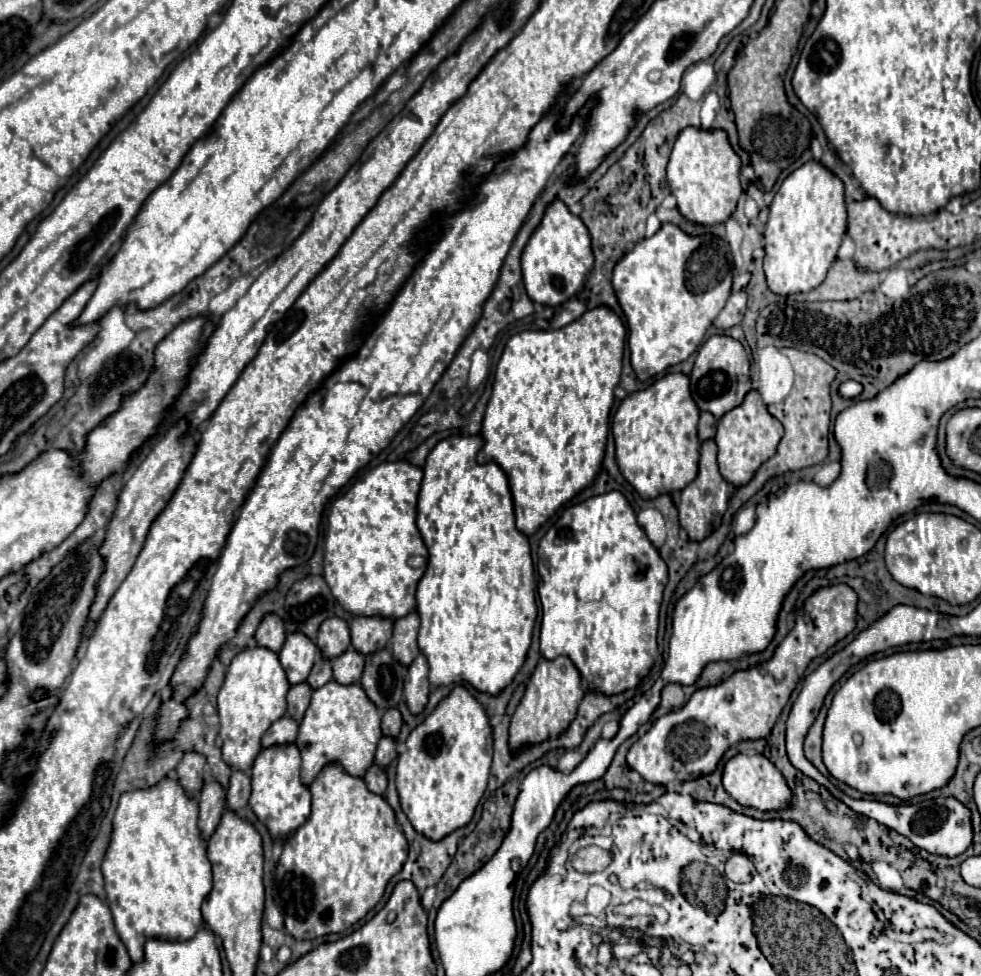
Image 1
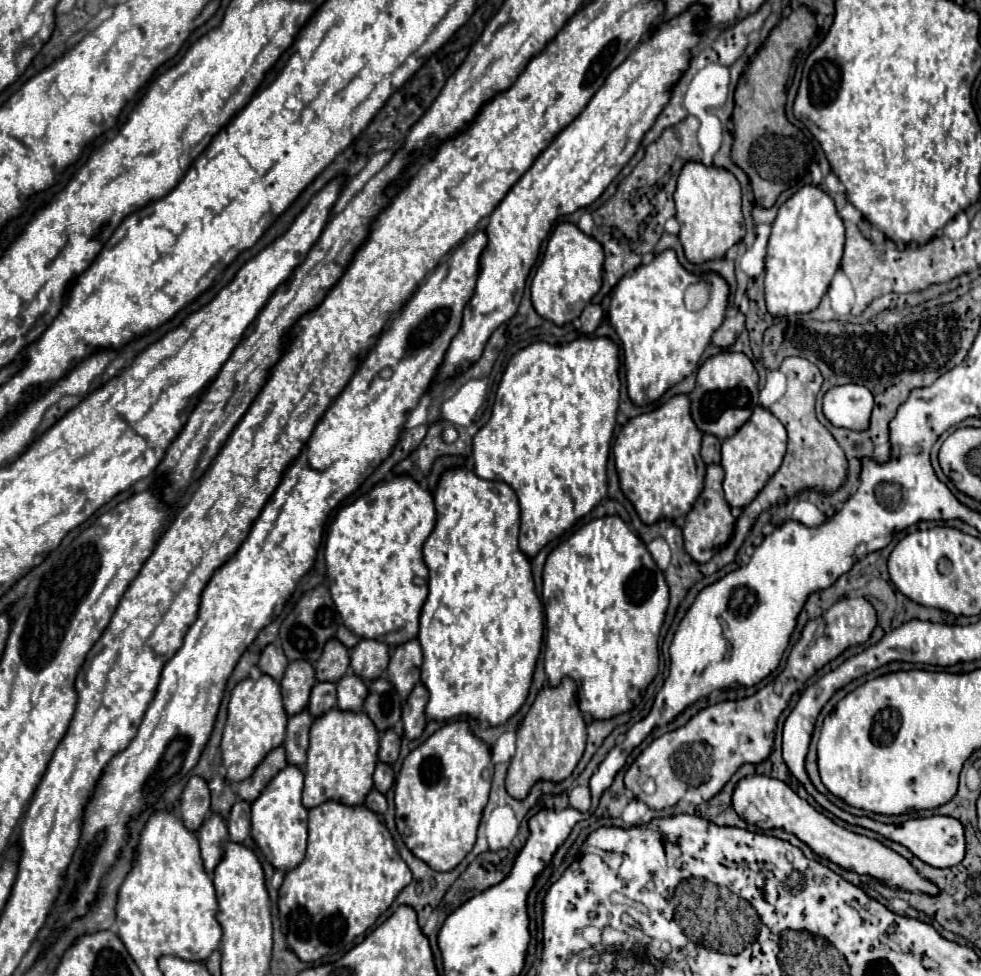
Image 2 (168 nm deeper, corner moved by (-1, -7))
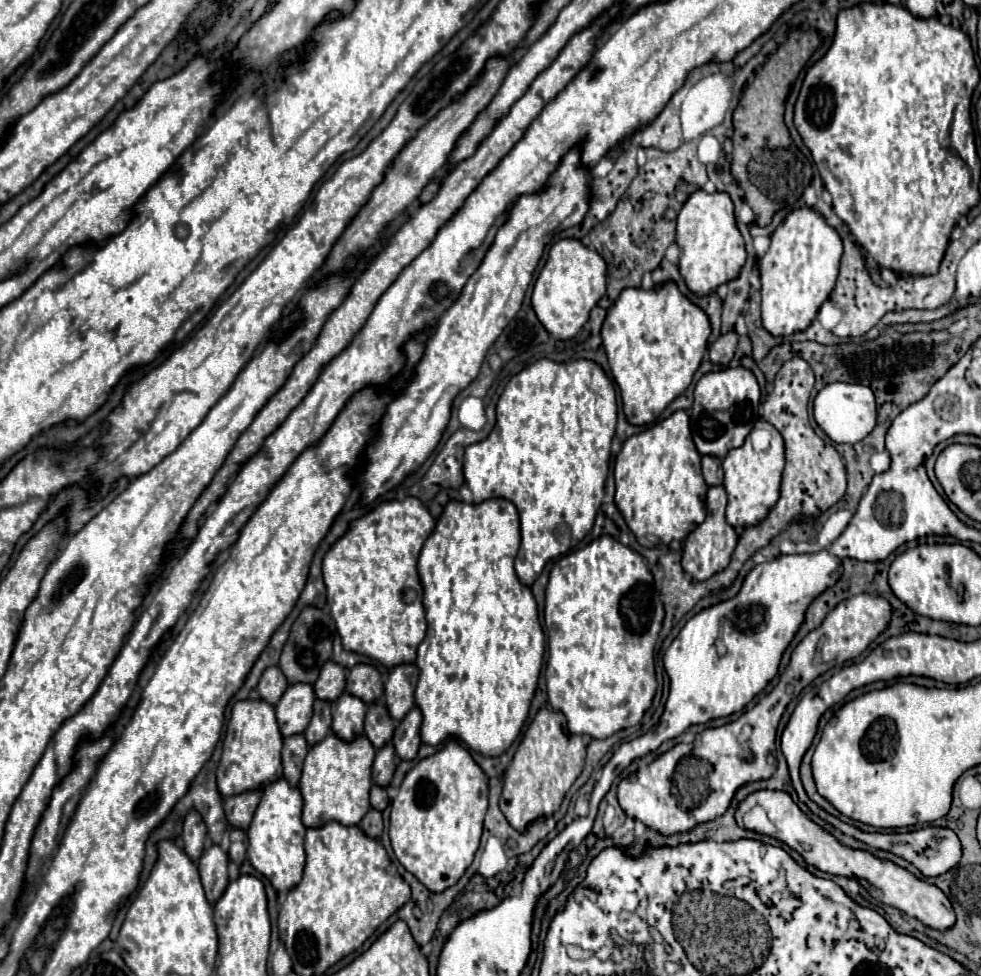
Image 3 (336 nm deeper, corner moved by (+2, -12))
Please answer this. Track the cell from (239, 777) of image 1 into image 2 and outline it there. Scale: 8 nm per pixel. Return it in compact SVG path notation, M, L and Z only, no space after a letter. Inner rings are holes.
M243 800L235 802L231 816L227 820L227 828L229 828L229 838L237 844L243 844L251 828L251 804L249 802L243 802Z

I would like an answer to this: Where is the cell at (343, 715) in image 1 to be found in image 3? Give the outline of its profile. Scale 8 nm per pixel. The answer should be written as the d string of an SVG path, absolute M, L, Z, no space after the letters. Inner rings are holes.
M328 733L318 745L310 747L298 785L304 799L302 823L306 827L320 827L326 821L358 825L370 809L368 793L372 787L370 769L374 755L376 749L366 741L366 735L356 735L352 741L344 741L336 733Z

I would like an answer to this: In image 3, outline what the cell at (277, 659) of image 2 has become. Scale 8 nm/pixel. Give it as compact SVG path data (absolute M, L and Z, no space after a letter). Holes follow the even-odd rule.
M272 665L272 667L266 667L264 669L264 673L262 673L256 689L258 689L258 695L264 701L276 705L278 703L278 697L282 697L282 693L284 693L286 685L288 685L288 681L282 675L282 671L278 669L278 665Z

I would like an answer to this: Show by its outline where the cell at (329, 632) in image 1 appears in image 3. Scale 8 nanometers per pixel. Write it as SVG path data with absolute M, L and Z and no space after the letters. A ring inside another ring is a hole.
M328 661L322 667L322 673L318 677L318 681L314 683L314 693L318 695L318 699L326 699L326 701L334 701L344 693L344 667Z

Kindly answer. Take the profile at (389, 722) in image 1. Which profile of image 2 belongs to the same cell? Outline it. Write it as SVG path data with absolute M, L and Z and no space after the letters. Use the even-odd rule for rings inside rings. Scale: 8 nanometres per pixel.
M393 730L385 732L379 742L379 762L393 764L399 758L399 746L401 746L401 738Z

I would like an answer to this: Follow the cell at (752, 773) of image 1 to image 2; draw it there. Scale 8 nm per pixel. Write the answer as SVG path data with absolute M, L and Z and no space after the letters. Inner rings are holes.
M747 776L747 778L743 778L735 786L735 792L733 792L733 808L741 816L749 804L755 804L767 816L767 822L763 822L763 828L783 828L785 832L795 834L817 856L827 858L827 860L831 860L833 864L837 864L845 870L871 876L875 880L881 880L885 886L899 888L899 890L905 890L905 892L939 896L939 888L931 880L919 876L919 872L909 864L909 860L905 860L903 856L899 856L891 848L883 846L879 840L871 840L867 836L859 836L855 832L849 832L843 826L837 826L825 814L817 812L809 802L799 798L781 780L775 780L775 778L769 778L769 776Z

